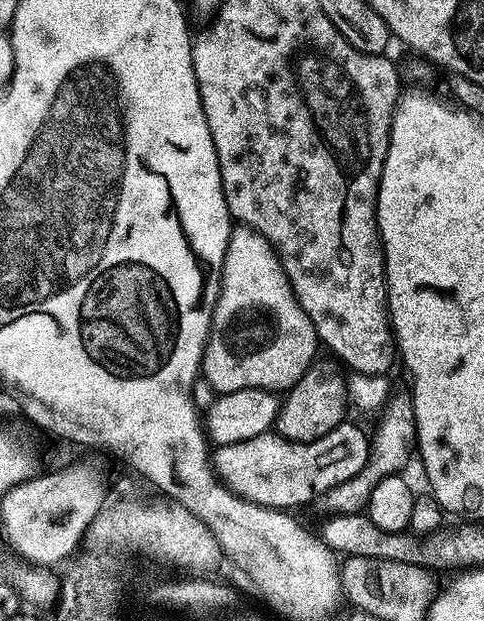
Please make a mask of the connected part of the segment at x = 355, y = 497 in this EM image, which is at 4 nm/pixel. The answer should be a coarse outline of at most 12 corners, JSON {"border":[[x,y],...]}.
{"border":[[382,411],[357,476],[327,491],[328,515],[366,511],[417,446],[414,412]]}

